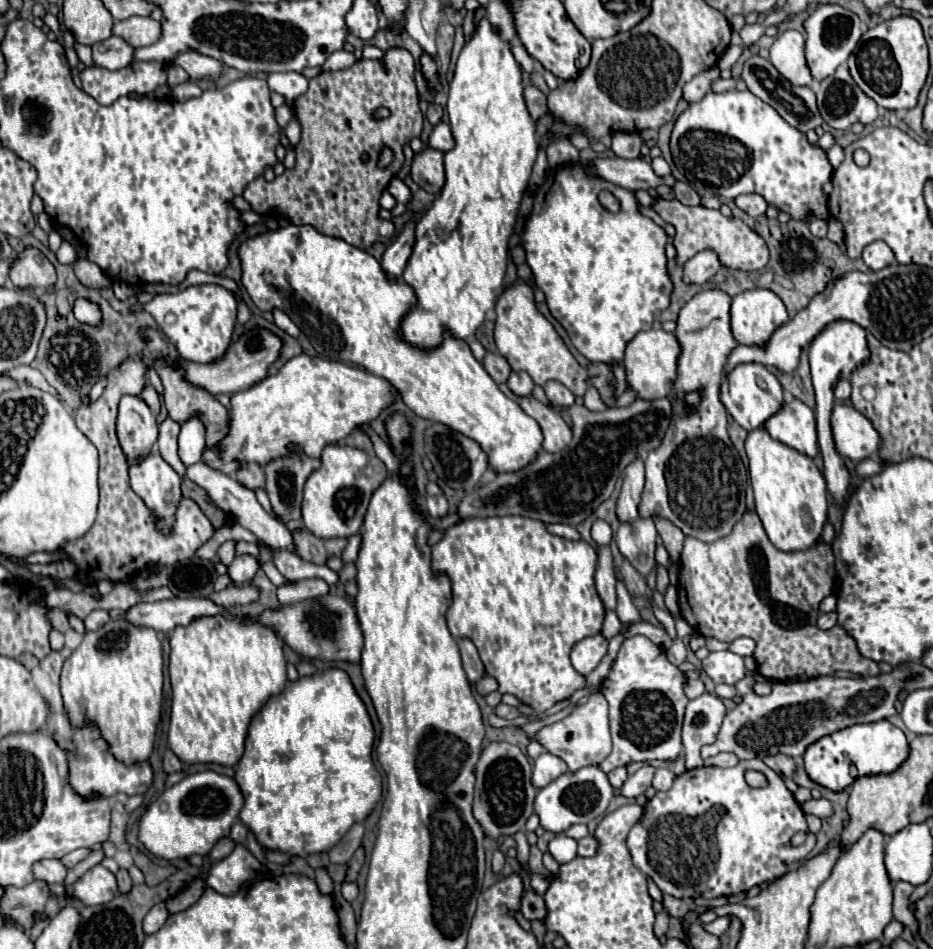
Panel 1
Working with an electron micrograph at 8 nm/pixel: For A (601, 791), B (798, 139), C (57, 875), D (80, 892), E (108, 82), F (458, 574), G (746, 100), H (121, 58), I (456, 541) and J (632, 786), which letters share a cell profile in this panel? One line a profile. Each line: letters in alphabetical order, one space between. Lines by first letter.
A
B G
C
D
E
F I
H
J

